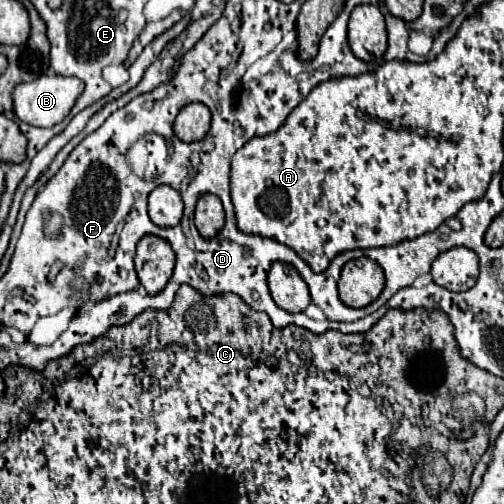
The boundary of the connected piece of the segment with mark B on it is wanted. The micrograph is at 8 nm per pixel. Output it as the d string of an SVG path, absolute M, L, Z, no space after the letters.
M41 75L35 81L21 83L17 85L17 89L13 89L13 111L23 123L29 123L35 127L53 127L69 115L81 91L83 91L83 81L77 77Z

